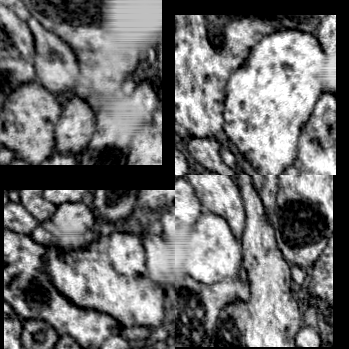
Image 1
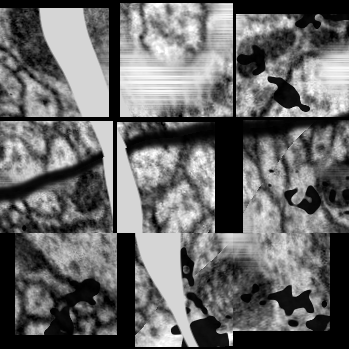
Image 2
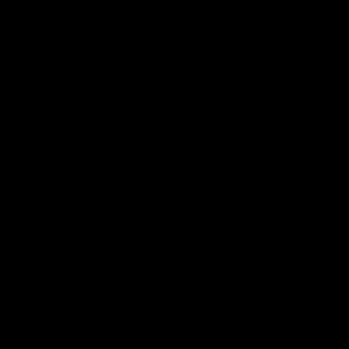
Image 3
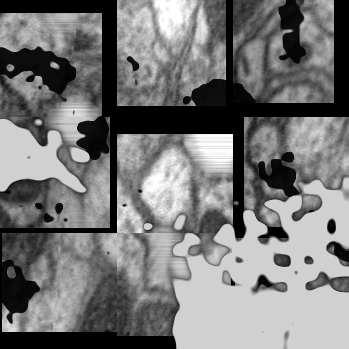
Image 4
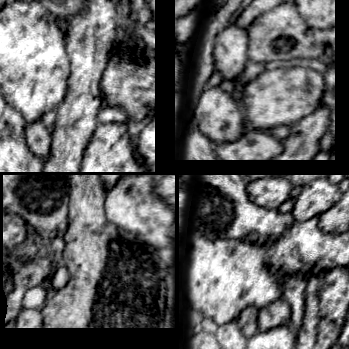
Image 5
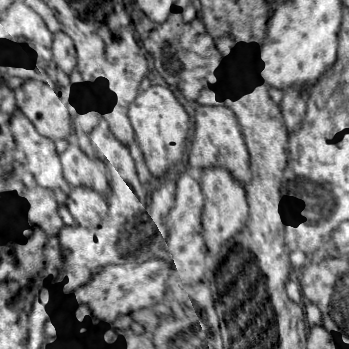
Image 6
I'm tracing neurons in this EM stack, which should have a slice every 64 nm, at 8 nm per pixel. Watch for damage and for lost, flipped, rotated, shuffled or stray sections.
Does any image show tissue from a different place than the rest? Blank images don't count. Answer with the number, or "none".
none

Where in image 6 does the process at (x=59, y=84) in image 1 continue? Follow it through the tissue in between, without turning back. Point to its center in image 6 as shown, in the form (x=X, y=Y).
(x=65, y=53)

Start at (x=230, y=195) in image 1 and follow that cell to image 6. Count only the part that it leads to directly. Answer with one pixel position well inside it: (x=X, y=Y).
(x=219, y=142)

